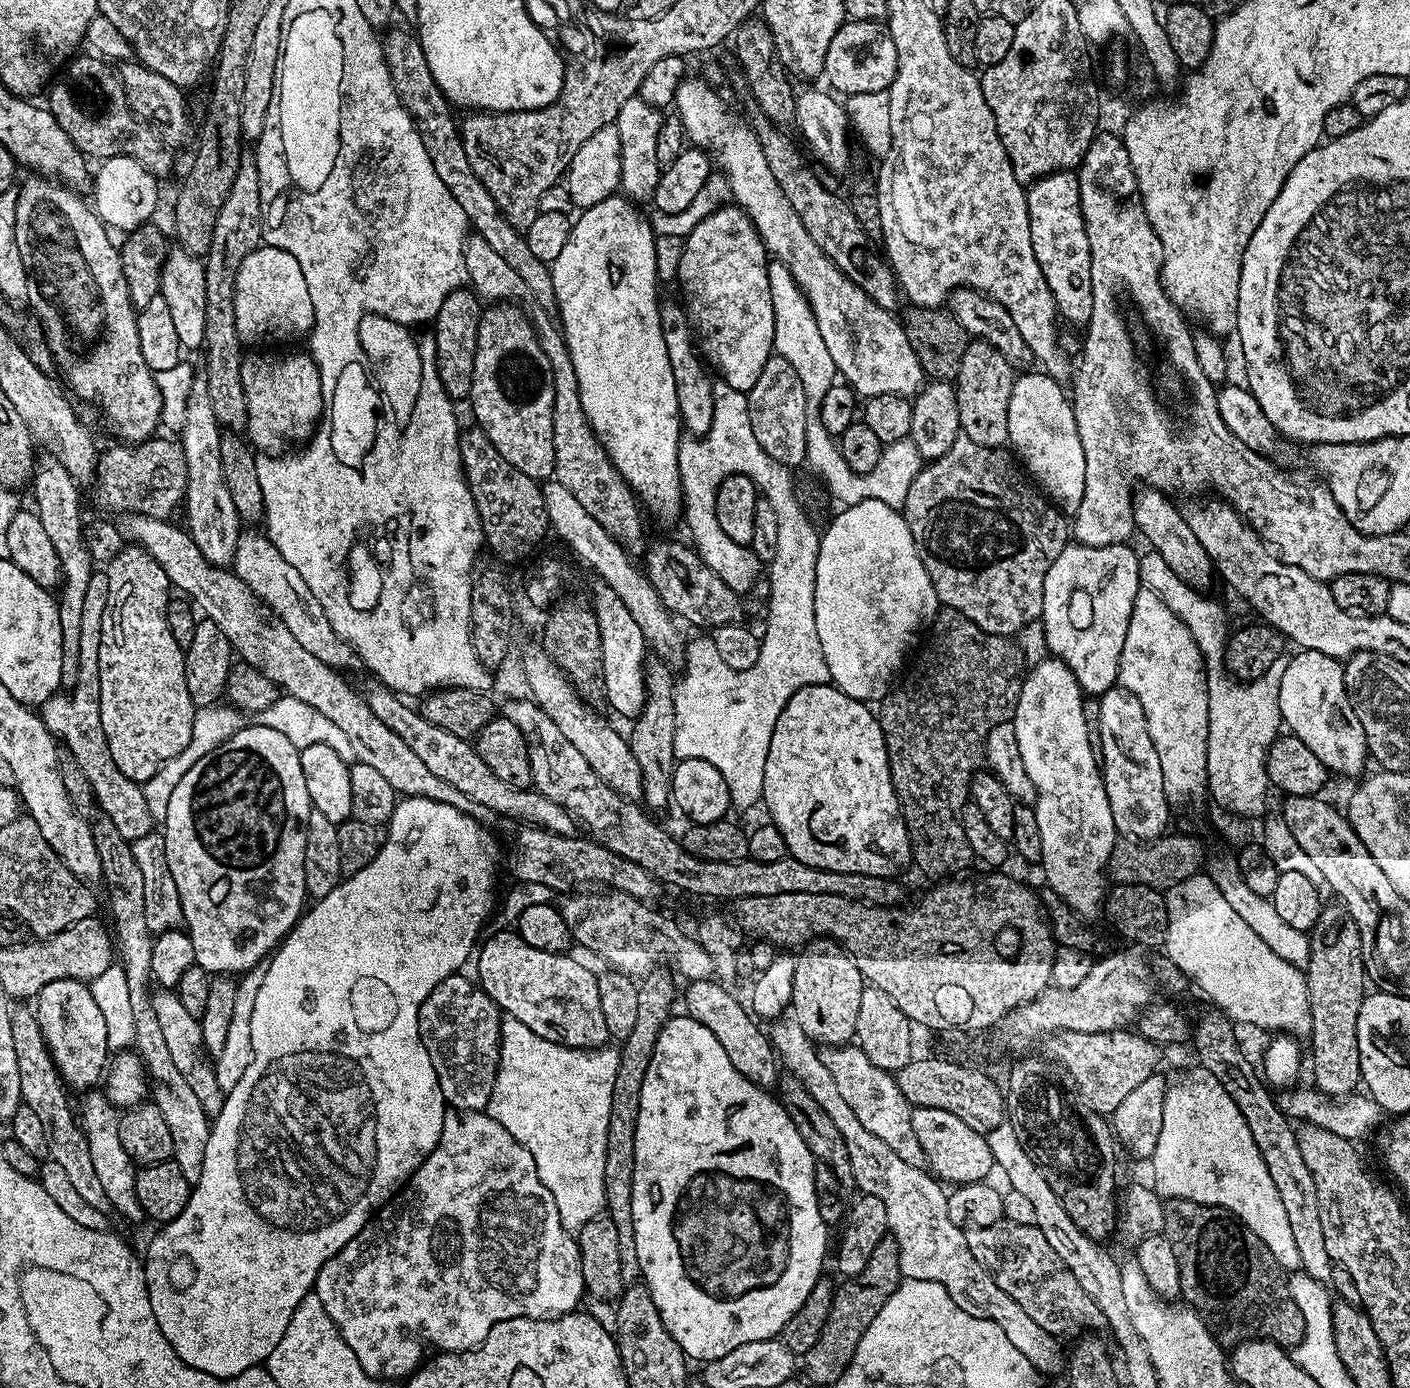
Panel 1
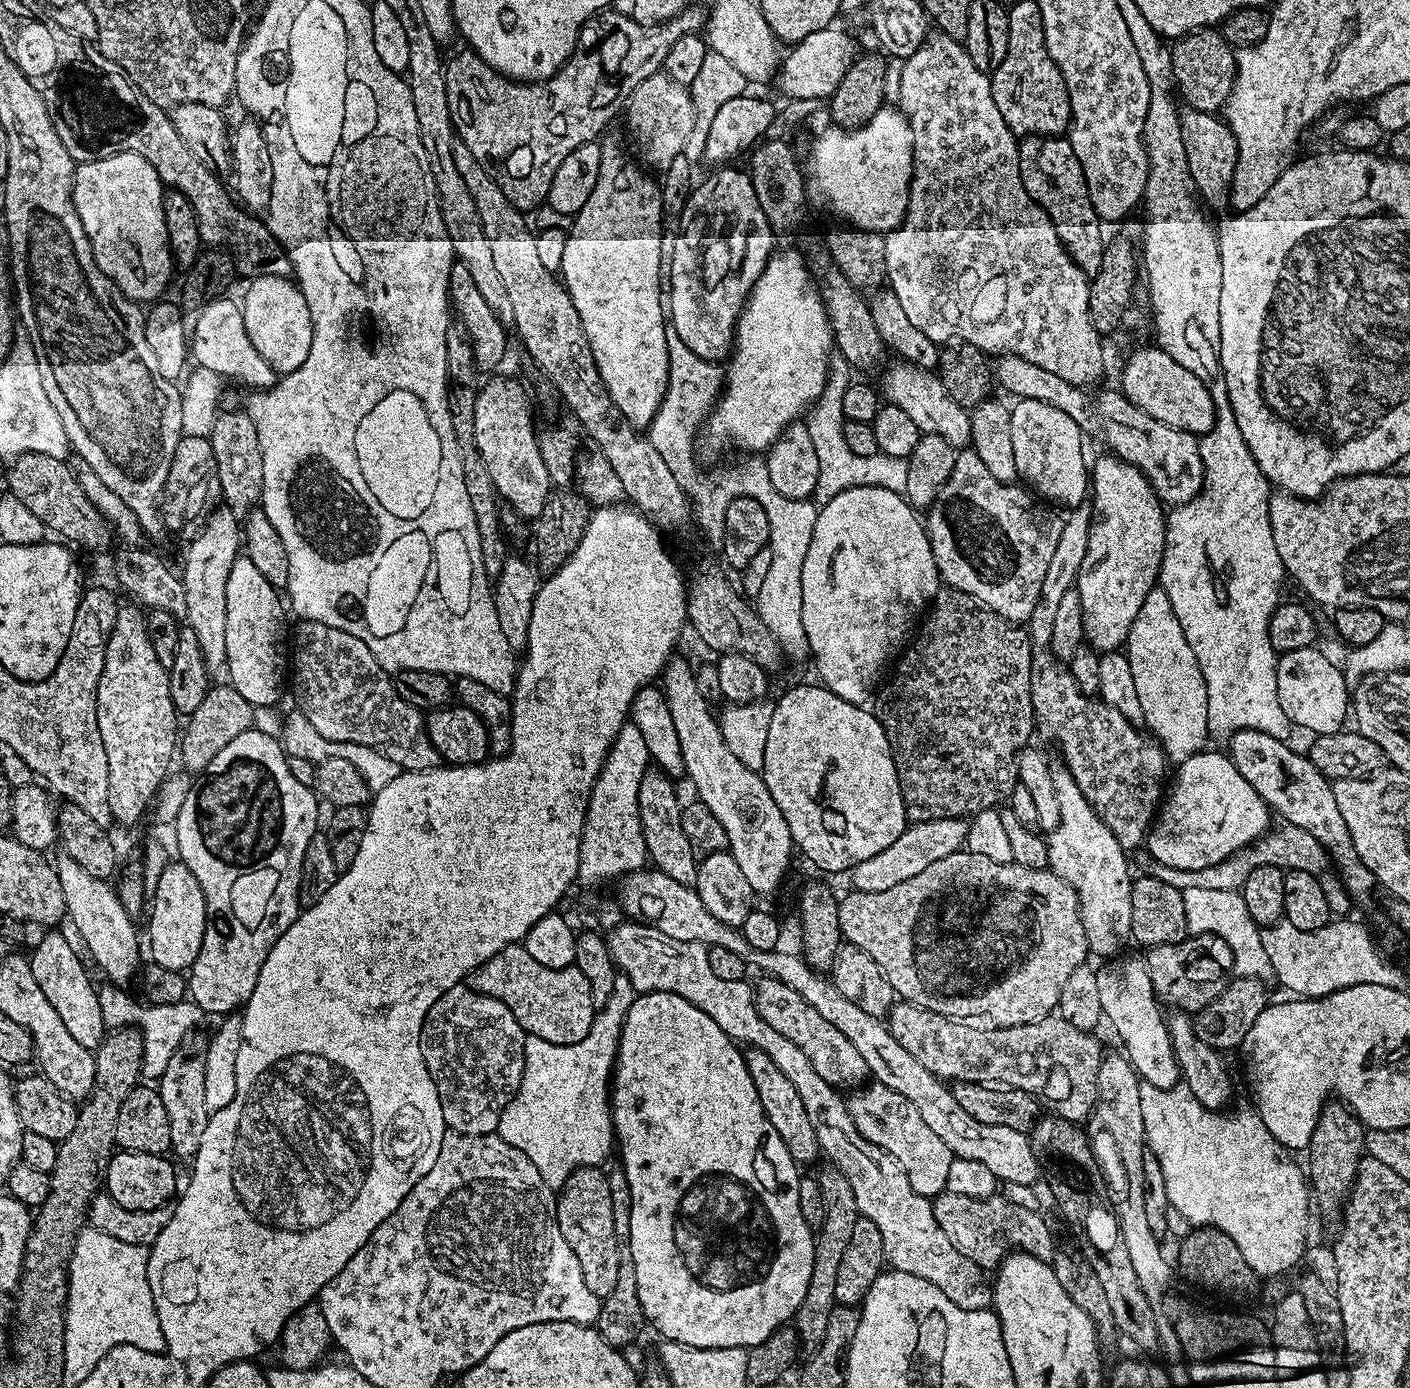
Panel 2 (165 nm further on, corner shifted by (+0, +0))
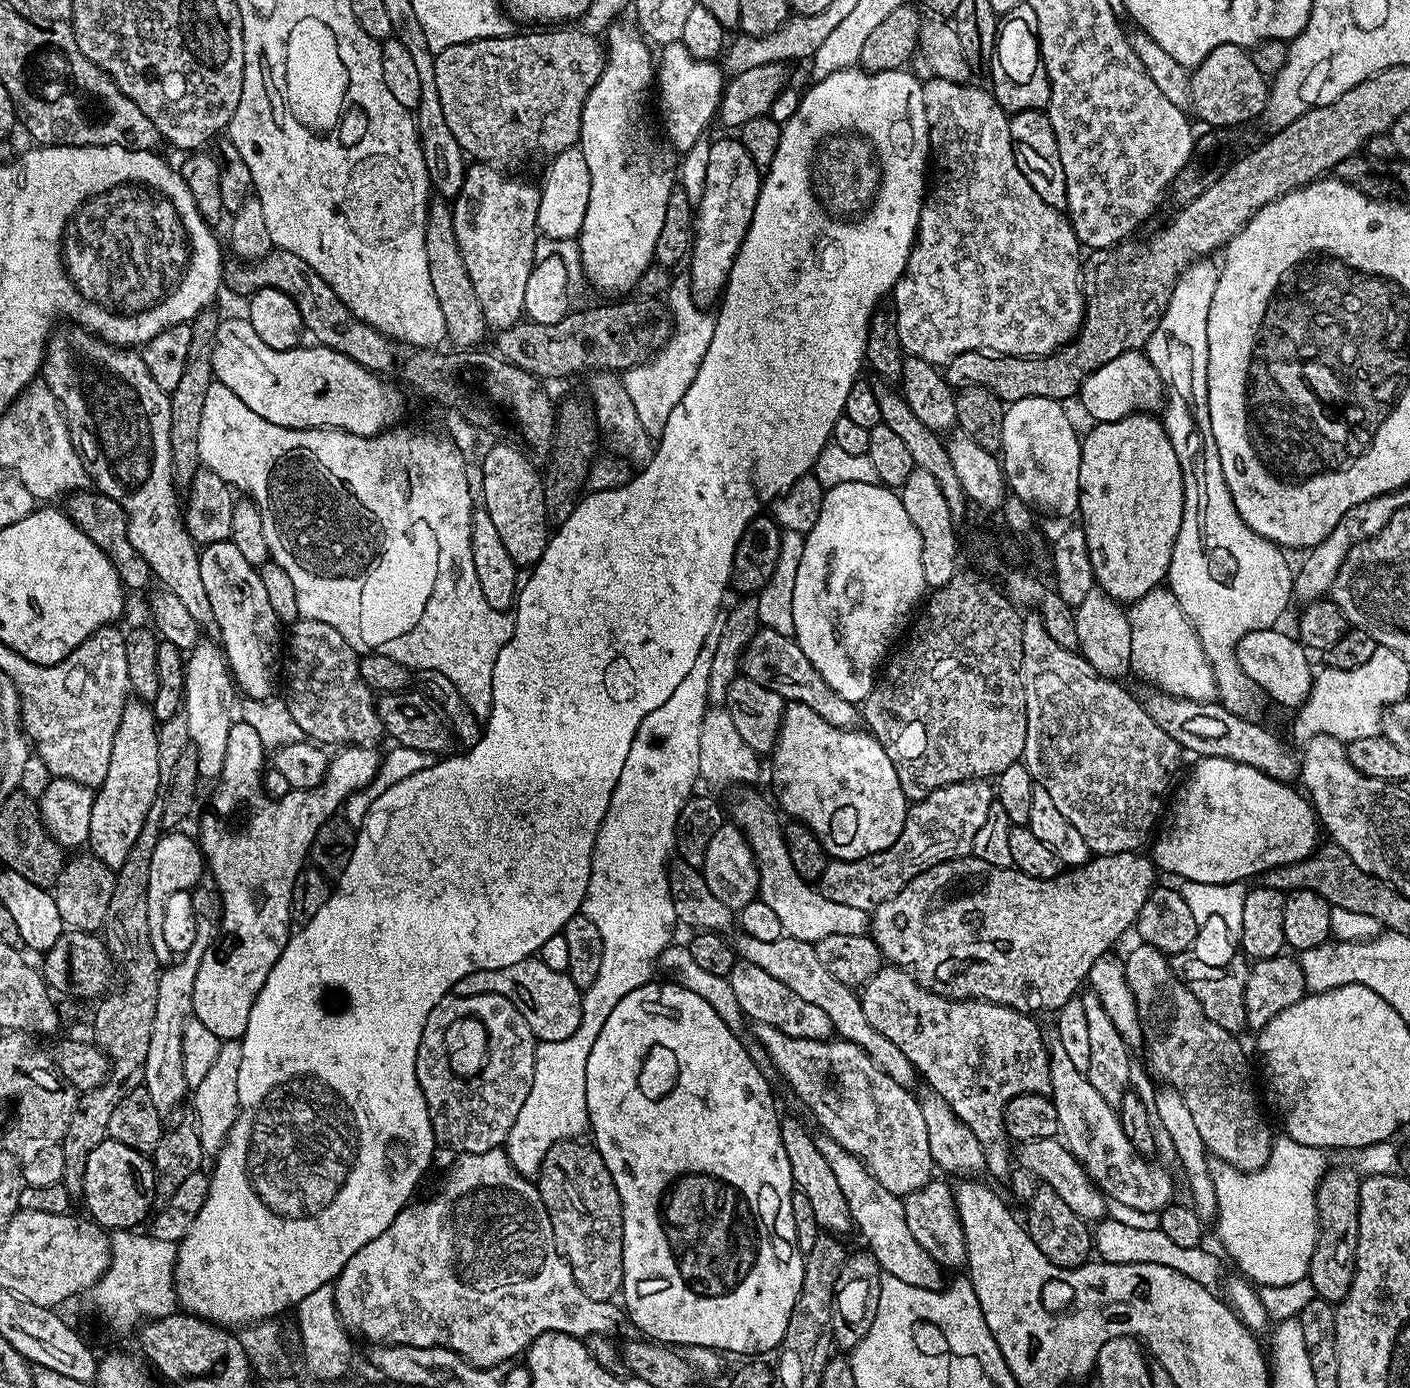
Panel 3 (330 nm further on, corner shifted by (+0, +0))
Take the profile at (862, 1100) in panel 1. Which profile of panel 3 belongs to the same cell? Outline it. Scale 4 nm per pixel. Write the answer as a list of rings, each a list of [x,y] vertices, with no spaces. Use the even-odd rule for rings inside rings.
[[[737,959],[727,979],[734,990],[734,998],[738,998],[738,1006],[749,1021],[774,1026],[774,1030],[782,1030],[782,1034],[790,1034],[794,1038],[827,1040],[833,1035],[830,1018],[820,1007],[804,1001],[790,990],[790,986],[782,986],[778,978],[766,974],[766,970],[754,966],[754,962]]]

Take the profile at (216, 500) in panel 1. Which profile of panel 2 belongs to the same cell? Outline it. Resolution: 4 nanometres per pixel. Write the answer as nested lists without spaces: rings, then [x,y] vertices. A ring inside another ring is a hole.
[[[217,506],[207,513],[204,527],[191,537],[188,553],[184,556],[182,579],[186,590],[186,614],[183,619],[187,627],[194,630],[198,646],[202,650],[204,667],[209,670],[223,669],[228,663],[226,658],[226,578],[230,576],[230,566],[234,566],[237,556],[242,552],[241,521],[226,506]]]

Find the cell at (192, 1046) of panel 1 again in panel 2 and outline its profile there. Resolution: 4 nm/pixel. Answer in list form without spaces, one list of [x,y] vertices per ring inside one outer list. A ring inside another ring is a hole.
[[[60,854],[60,857],[55,857],[54,867],[56,873],[58,874],[58,878],[62,882],[62,898],[64,899],[64,911],[66,913],[67,919],[69,921],[72,919],[72,924],[74,927],[76,927],[76,932],[78,935],[80,935],[81,942],[84,943],[86,947],[88,947],[88,952],[90,955],[92,955],[93,962],[96,963],[97,966],[100,967],[106,975],[108,975],[105,977],[107,977],[107,979],[111,981],[111,983],[117,986],[128,986],[128,983],[130,983],[132,980],[132,968],[137,967],[136,969],[139,969],[142,964],[142,959],[140,960],[140,944],[142,948],[142,936],[141,933],[140,936],[138,933],[136,933],[136,924],[134,921],[132,921],[135,920],[133,913],[128,912],[124,909],[124,907],[122,906],[122,902],[118,898],[115,887],[113,887],[113,885],[109,883],[109,881],[105,879],[105,877],[90,874],[90,870],[82,870],[82,866],[78,866],[78,862],[74,862],[74,858],[72,856],[69,856],[67,854]]]

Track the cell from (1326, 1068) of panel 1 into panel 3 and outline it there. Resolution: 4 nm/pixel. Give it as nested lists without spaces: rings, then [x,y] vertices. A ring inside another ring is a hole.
[[[1332,1166],[1325,1171],[1316,1191],[1316,1241],[1307,1278],[1313,1283],[1317,1297],[1333,1306],[1346,1298],[1356,1273],[1361,1179],[1361,1173],[1355,1167]]]

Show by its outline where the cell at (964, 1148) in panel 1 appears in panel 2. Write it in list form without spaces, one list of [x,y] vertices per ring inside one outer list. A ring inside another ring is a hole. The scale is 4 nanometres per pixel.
[[[872,1082],[853,1091],[846,1103],[850,1118],[854,1118],[854,1126],[858,1126],[870,1143],[880,1145],[886,1154],[896,1159],[906,1178],[910,1178],[910,1186],[918,1190],[918,1194],[935,1198],[945,1191],[946,1178],[950,1178],[950,1162],[954,1158],[952,1151],[942,1138],[938,1138],[938,1134],[934,1134],[934,1130],[930,1130],[930,1126],[926,1126],[922,1114],[918,1114],[917,1108],[907,1098],[902,1098],[902,1094],[884,1084]]]

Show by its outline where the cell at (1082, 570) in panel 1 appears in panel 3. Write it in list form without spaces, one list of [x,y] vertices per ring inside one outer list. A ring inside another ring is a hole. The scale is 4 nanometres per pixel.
[[[1133,414],[1118,422],[1096,424],[1088,433],[1083,433],[1080,446],[1080,469],[1078,470],[1078,486],[1080,487],[1079,519],[1086,534],[1086,546],[1090,546],[1090,566],[1096,571],[1096,582],[1110,598],[1118,603],[1131,606],[1150,590],[1161,587],[1165,583],[1170,566],[1170,558],[1174,554],[1174,542],[1178,538],[1178,530],[1182,526],[1182,510],[1184,509],[1184,479],[1182,466],[1178,462],[1178,454],[1174,454],[1174,446],[1170,442],[1168,432],[1163,423],[1152,414]]]

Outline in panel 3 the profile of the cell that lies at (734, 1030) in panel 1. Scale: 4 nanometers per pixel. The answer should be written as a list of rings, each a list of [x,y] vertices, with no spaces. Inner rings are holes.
[[[784,1118],[780,1122],[780,1137],[782,1147],[786,1150],[786,1158],[790,1158],[792,1183],[799,1192],[806,1194],[820,1229],[828,1234],[845,1234],[844,1232],[853,1231],[850,1206],[846,1206],[846,1198],[842,1194],[842,1189],[838,1187],[826,1158],[822,1158],[822,1150],[818,1150],[816,1136],[808,1133],[808,1128],[802,1121]]]

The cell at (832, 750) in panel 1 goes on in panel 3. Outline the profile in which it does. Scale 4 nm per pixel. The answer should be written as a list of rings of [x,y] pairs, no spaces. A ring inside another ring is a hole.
[[[789,703],[784,709],[772,759],[772,784],[776,787],[775,803],[785,817],[804,824],[822,842],[829,857],[857,860],[875,852],[884,852],[902,834],[910,801],[902,794],[894,762],[886,758],[886,750],[867,730],[835,728],[810,706]]]

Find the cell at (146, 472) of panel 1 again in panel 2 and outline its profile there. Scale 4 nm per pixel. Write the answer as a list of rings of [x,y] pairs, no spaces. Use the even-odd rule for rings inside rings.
[[[181,436],[164,494],[158,505],[165,529],[176,536],[191,538],[204,527],[206,513],[217,507],[221,499],[218,462],[214,462],[214,446],[207,436]]]

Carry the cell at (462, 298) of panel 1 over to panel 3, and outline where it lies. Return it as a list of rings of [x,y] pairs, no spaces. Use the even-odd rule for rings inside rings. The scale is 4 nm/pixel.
[[[472,162],[464,169],[464,181],[462,182],[462,190],[458,190],[458,194],[451,201],[450,207],[453,216],[453,228],[458,246],[461,248],[462,260],[466,264],[466,271],[470,276],[471,282],[474,284],[475,293],[482,304],[482,313],[485,315],[487,327],[492,330],[501,328],[509,328],[515,324],[521,323],[525,319],[524,303],[526,302],[526,282],[529,281],[532,267],[536,264],[535,258],[535,242],[538,237],[538,225],[540,222],[540,188],[537,185],[527,184],[524,180],[519,180],[516,176],[507,176],[507,171],[501,170],[499,167],[493,166],[488,162]]]

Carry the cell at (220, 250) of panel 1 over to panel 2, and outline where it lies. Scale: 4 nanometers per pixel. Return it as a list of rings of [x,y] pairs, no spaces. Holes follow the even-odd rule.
[[[246,410],[221,411],[212,427],[210,439],[214,446],[214,462],[218,462],[218,482],[223,503],[237,518],[243,518],[260,504],[260,495],[264,493],[262,446],[258,442],[254,418]]]

